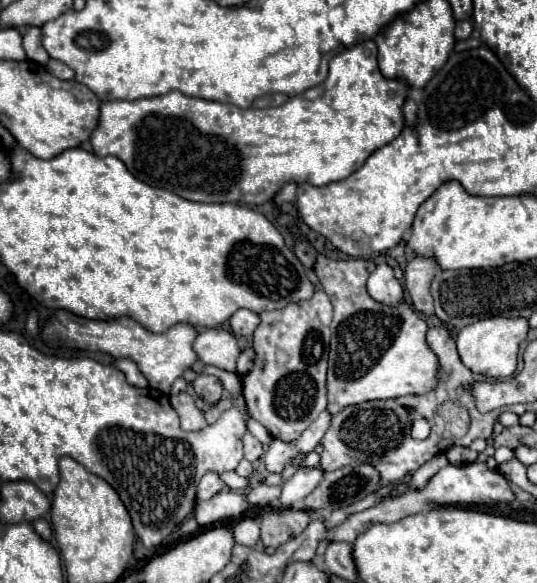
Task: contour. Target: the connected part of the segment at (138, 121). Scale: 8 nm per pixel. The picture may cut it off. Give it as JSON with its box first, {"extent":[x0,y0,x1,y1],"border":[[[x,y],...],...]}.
{"extent":[91,40,409,206],"border":[[[373,40],[355,44],[351,48],[345,48],[343,52],[339,52],[331,66],[329,66],[329,76],[323,84],[305,90],[299,96],[289,98],[283,106],[277,108],[237,108],[233,104],[221,104],[221,102],[211,102],[211,100],[201,100],[201,98],[191,98],[185,96],[181,92],[169,92],[165,96],[157,96],[157,98],[139,98],[139,100],[111,100],[111,102],[101,102],[101,114],[99,114],[99,124],[91,134],[91,146],[93,152],[97,156],[115,156],[119,158],[127,170],[141,182],[155,186],[155,188],[165,188],[169,192],[175,192],[177,196],[185,198],[185,200],[195,200],[195,202],[237,202],[237,204],[249,204],[249,206],[259,206],[265,204],[267,200],[271,200],[279,188],[285,182],[295,182],[295,184],[313,184],[313,186],[325,186],[337,180],[347,178],[351,172],[355,172],[377,148],[389,144],[395,136],[399,136],[399,132],[403,130],[403,112],[401,106],[409,94],[409,86],[401,80],[387,80],[385,76],[381,76],[379,68],[377,68],[377,46]]]}

